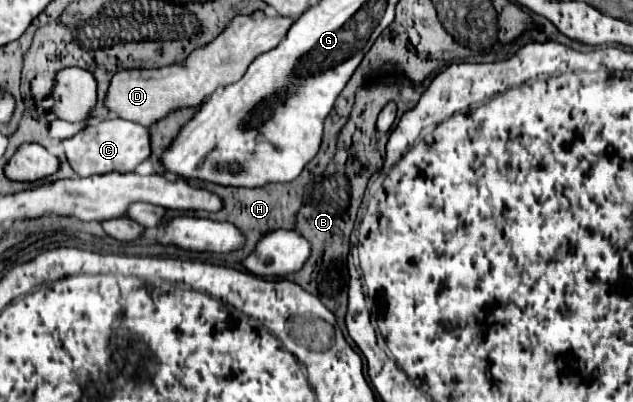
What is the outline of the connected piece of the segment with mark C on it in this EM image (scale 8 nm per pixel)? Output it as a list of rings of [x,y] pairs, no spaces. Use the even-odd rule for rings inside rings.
[[[107,119],[99,123],[87,123],[85,129],[81,129],[77,135],[73,135],[71,139],[63,139],[63,149],[65,149],[67,163],[79,177],[101,175],[109,171],[129,173],[129,171],[135,171],[135,167],[151,155],[147,127],[129,123],[125,119]]]

